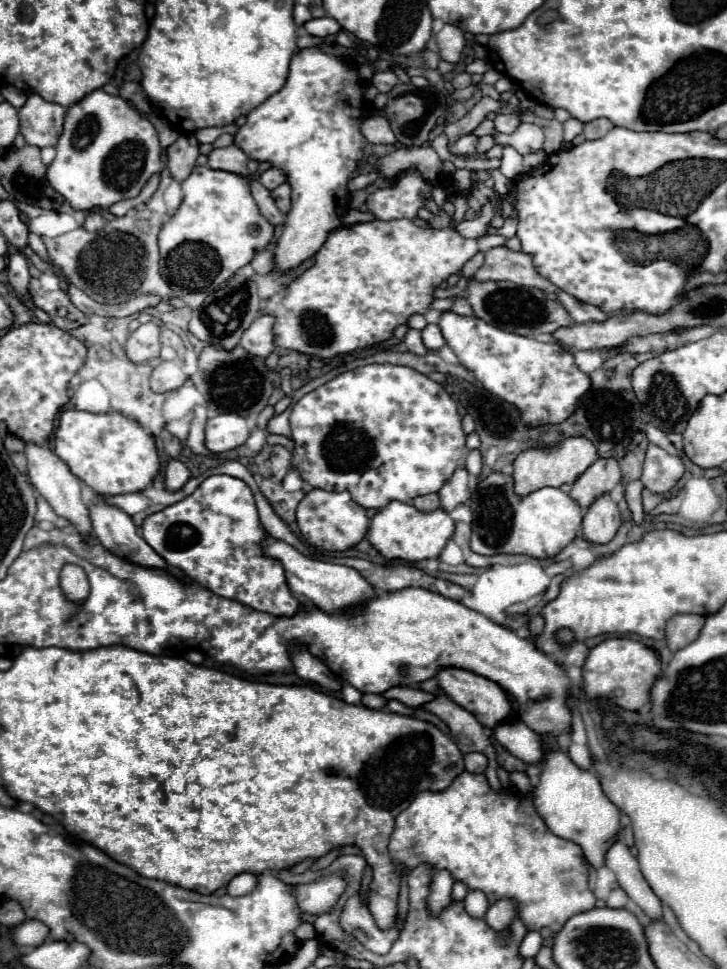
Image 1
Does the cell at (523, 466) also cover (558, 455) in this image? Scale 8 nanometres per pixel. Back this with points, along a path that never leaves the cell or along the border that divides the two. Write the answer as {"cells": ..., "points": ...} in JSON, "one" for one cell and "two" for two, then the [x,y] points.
{"cells":"one","points":[[525,462]]}

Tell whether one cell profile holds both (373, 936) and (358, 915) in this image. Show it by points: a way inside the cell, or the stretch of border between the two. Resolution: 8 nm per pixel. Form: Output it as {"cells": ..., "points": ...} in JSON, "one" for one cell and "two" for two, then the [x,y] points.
{"cells":"one","points":[[366,926]]}

